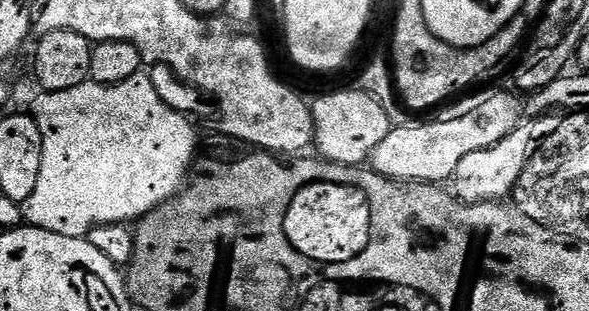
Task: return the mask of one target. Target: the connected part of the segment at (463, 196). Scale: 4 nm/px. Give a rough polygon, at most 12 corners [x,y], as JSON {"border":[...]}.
{"border":[[523,120],[500,143],[460,159],[458,200],[509,198],[535,149],[560,127]]}

